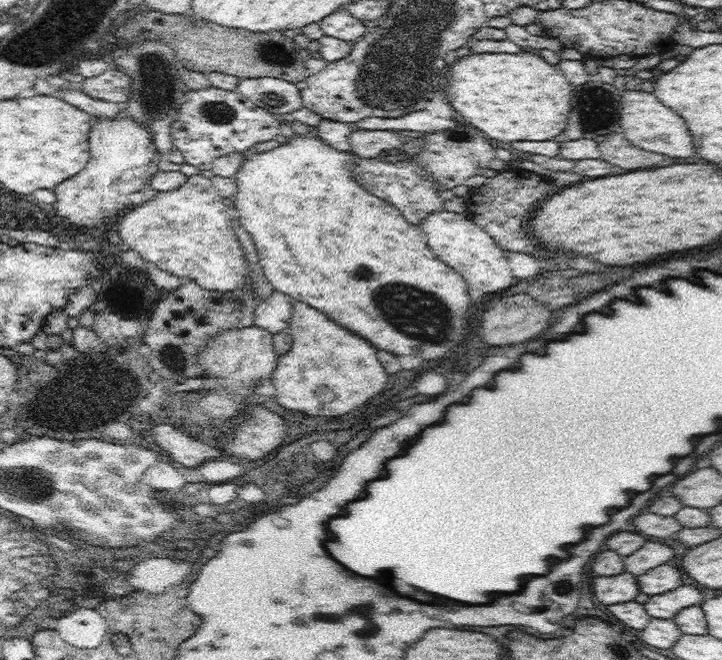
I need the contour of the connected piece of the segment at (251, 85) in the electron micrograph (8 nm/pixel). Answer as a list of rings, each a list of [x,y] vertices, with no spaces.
[[[276,78],[240,79],[236,91],[273,114],[292,113],[303,107],[301,90],[294,83]]]

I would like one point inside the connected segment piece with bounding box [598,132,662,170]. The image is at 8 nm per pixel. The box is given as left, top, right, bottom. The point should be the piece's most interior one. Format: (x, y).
(617, 149)

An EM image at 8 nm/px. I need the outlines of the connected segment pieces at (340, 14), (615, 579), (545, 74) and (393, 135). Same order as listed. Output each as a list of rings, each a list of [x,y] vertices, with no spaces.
[[[348,4],[339,6],[332,14],[319,20],[319,23],[324,34],[350,42],[360,39],[367,31],[362,19],[348,12]]]
[[[618,574],[618,576],[600,576],[592,584],[594,596],[598,598],[596,602],[602,604],[616,604],[620,602],[630,602],[639,594],[638,584],[632,574]]]
[[[532,52],[518,54],[470,54],[456,62],[450,70],[448,100],[450,104],[476,128],[500,142],[514,140],[550,140],[564,132],[570,116],[572,86],[564,78],[560,66],[548,64],[544,58]]]
[[[352,130],[348,134],[349,150],[362,158],[376,158],[384,150],[402,148],[407,136],[395,130]]]

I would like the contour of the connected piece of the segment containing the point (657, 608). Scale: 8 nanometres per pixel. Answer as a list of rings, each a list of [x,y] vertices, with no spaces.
[[[680,586],[672,592],[648,597],[643,604],[651,618],[670,618],[682,609],[700,605],[702,594],[694,586]]]

